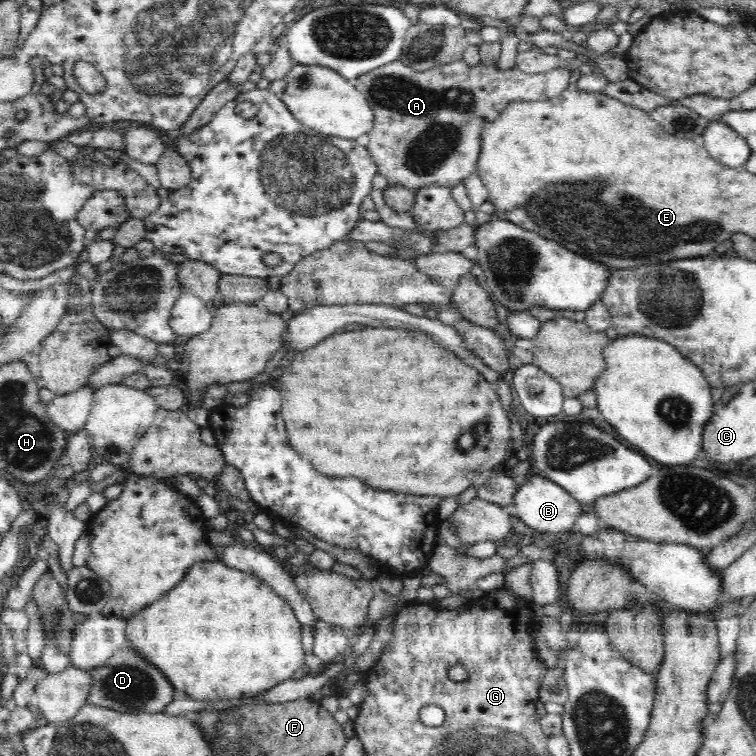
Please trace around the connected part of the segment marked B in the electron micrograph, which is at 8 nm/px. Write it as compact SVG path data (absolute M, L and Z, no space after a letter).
M540 475L531 476L524 484L519 485L511 508L524 524L540 533L544 532L571 532L576 528L574 521L584 513L578 499L574 498L568 490L556 484L553 480Z

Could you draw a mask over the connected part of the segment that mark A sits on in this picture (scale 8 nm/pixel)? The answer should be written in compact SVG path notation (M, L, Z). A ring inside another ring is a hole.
M400 59L394 60L372 72L359 76L353 83L364 95L373 110L375 121L368 132L370 142L367 146L370 157L378 166L378 173L384 175L390 185L402 185L405 188L422 190L428 185L440 185L454 190L455 186L477 171L478 158L482 150L480 133L512 101L548 100L558 96L573 85L574 75L558 69L546 74L524 74L518 67L500 70L494 65L466 64L456 60L450 64L440 64L424 72L416 72Z

